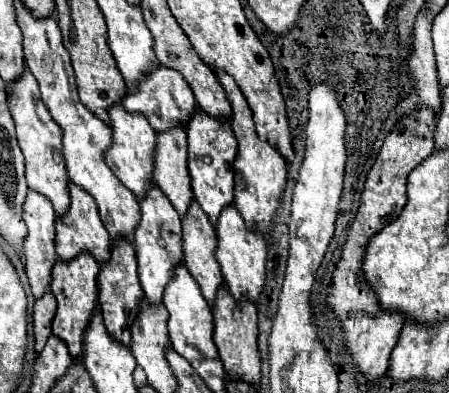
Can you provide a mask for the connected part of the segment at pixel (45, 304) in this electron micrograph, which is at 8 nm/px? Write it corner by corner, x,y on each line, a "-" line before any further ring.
48,291
42,299
34,303
34,349
36,353
42,353
48,337
52,335
52,319
56,313
56,299

